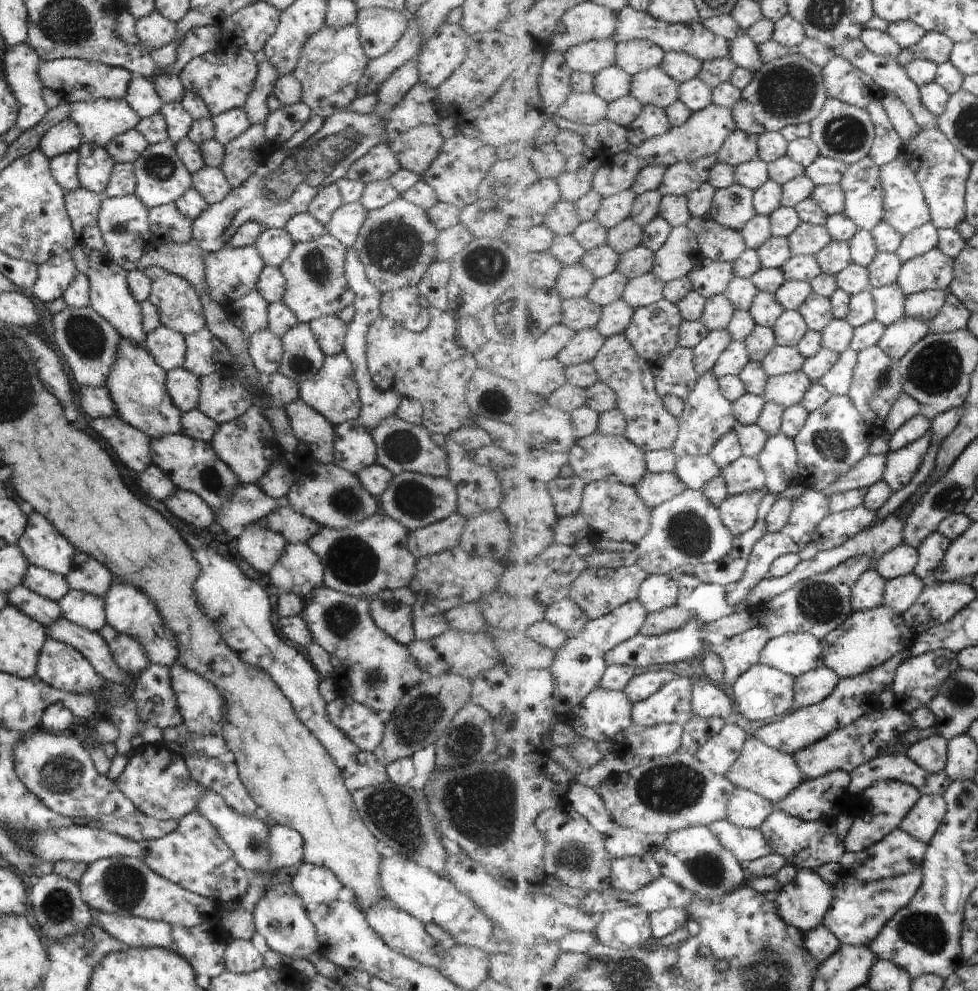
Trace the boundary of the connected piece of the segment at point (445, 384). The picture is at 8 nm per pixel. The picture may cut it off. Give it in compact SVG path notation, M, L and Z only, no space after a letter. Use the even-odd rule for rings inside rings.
M434 307L429 308L429 313L430 324L421 333L412 332L381 314L370 325L365 355L376 388L419 400L423 404L421 424L432 434L448 436L462 426L476 426L476 415L467 405L465 392L478 366L474 356L459 344L456 313Z

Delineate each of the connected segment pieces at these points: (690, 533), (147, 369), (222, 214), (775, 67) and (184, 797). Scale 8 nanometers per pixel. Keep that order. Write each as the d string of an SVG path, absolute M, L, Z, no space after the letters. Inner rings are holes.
M695 489L686 490L683 494L666 502L665 505L657 507L653 510L653 530L650 530L645 541L638 545L637 552L640 554L638 565L642 566L646 572L650 572L650 575L670 575L672 570L680 566L720 562L732 552L736 538L726 526L721 514L721 508L714 506L704 490Z
M124 337L118 341L116 358L105 380L110 398L114 401L115 414L130 426L146 433L150 438L165 434L181 433L182 411L171 401L166 385L166 371L158 366L154 357L143 346Z
M350 110L333 114L325 119L322 128L316 131L302 146L293 149L275 148L274 152L266 158L265 162L240 186L234 187L220 202L209 204L193 222L193 239L205 253L220 250L232 238L240 224L254 221L259 222L264 229L284 229L286 223L295 214L306 213L308 205L320 192L321 188L339 181L347 176L347 170L359 158L362 158L375 144L383 140L383 128L385 122L382 119L370 115L361 115Z
M801 53L765 63L748 89L743 91L742 99L733 107L738 129L762 136L771 131L784 131L789 125L812 124L830 98L824 74L822 66Z
M164 743L144 744L132 749L126 768L116 780L116 786L137 811L160 821L182 819L198 806L204 787L190 779L189 770L181 755L166 748Z

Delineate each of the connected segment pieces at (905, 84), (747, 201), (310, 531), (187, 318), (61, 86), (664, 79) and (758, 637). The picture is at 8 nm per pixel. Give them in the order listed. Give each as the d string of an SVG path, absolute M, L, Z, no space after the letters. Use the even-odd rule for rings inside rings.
M861 38L858 40L850 40L850 42L846 42L846 44L842 44L840 48L834 48L835 52L839 56L846 56L848 60L852 60L860 70L864 70L869 76L872 76L876 83L883 88L883 90L890 90L890 92L896 92L900 98L902 98L902 102L912 110L912 114L914 114L914 118L922 129L924 128L941 128L940 117L936 116L936 114L932 114L928 108L926 108L926 104L924 104L924 100L922 100L921 96L921 87L910 78L908 75L907 69L898 62L896 58L891 58L888 56L883 56L880 54L876 54L876 52L872 52L869 50Z
M739 183L718 189L711 216L722 226L742 231L759 214L755 198L756 191Z
M281 503L270 514L258 519L255 523L262 528L281 534L286 544L305 543L320 528L317 522L306 518L306 515L295 511L289 504Z
M155 266L145 268L143 273L151 280L149 301L158 309L162 325L178 331L180 334L191 335L206 328L207 322L203 315L203 304L199 301L198 291L185 278Z
M52 59L42 61L38 67L38 74L44 87L51 88L65 96L73 90L84 90L93 99L123 99L128 92L132 74L129 70L120 67L108 66L101 62L87 61L86 59Z
M662 66L648 68L633 77L633 96L642 105L655 105L666 110L680 101L682 84L673 78Z
M756 628L737 635L719 647L711 648L722 656L726 664L726 683L733 688L740 678L761 663L761 655L771 642L768 628Z

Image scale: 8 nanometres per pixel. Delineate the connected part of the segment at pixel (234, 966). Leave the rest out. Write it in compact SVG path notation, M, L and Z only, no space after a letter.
M232 939L227 945L225 969L232 973L250 973L264 967L264 956L250 940Z

